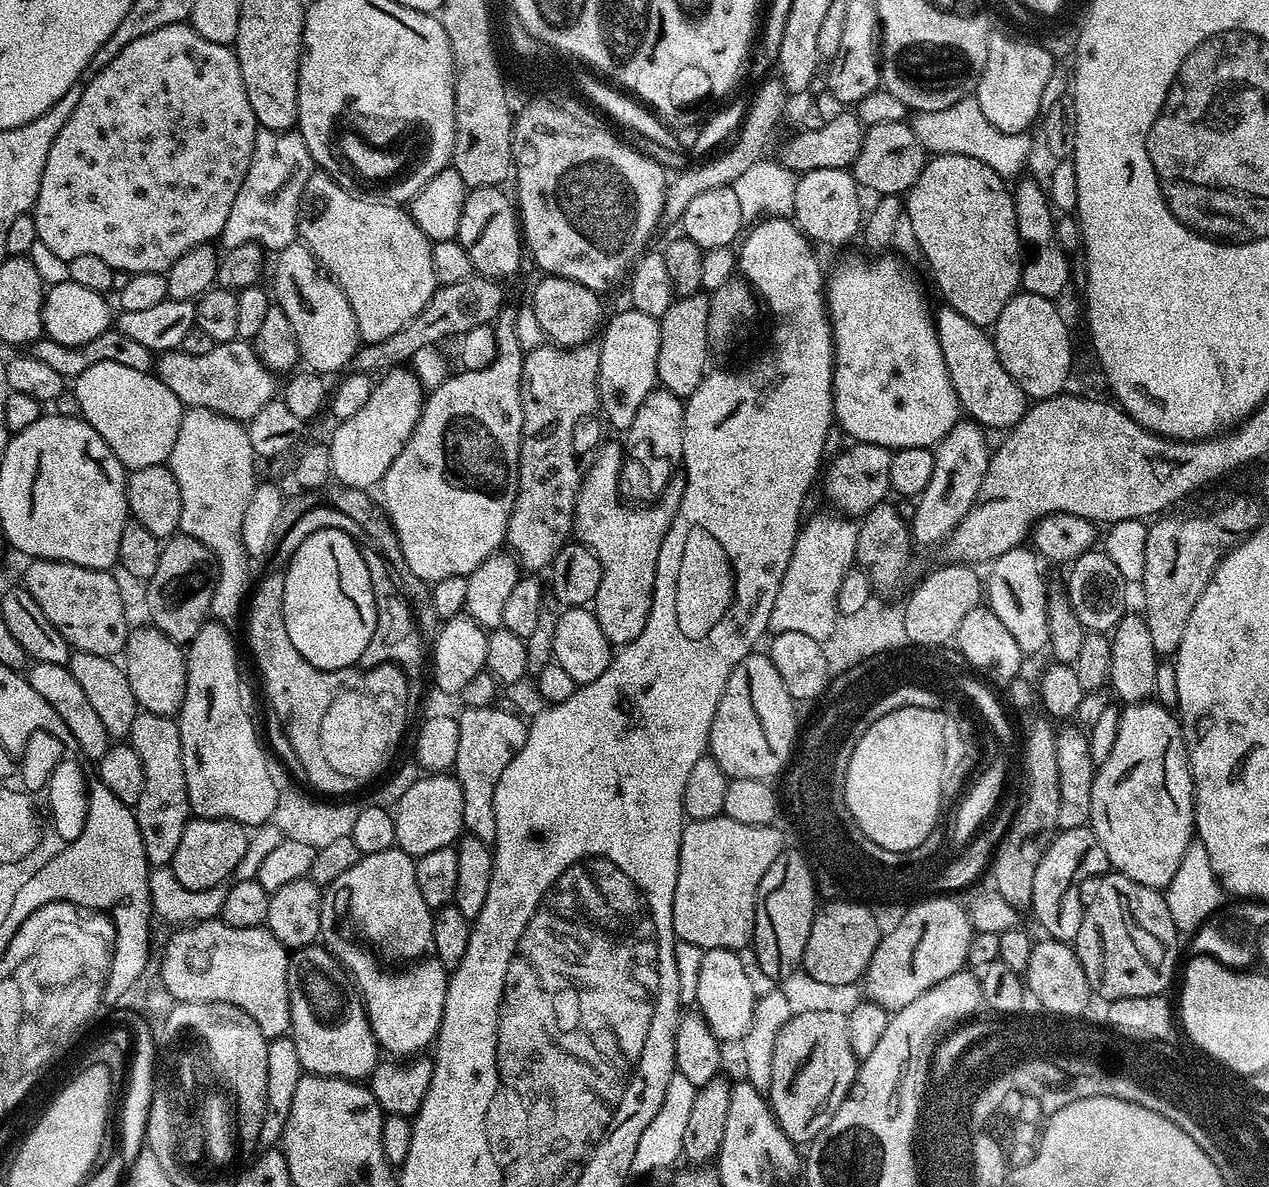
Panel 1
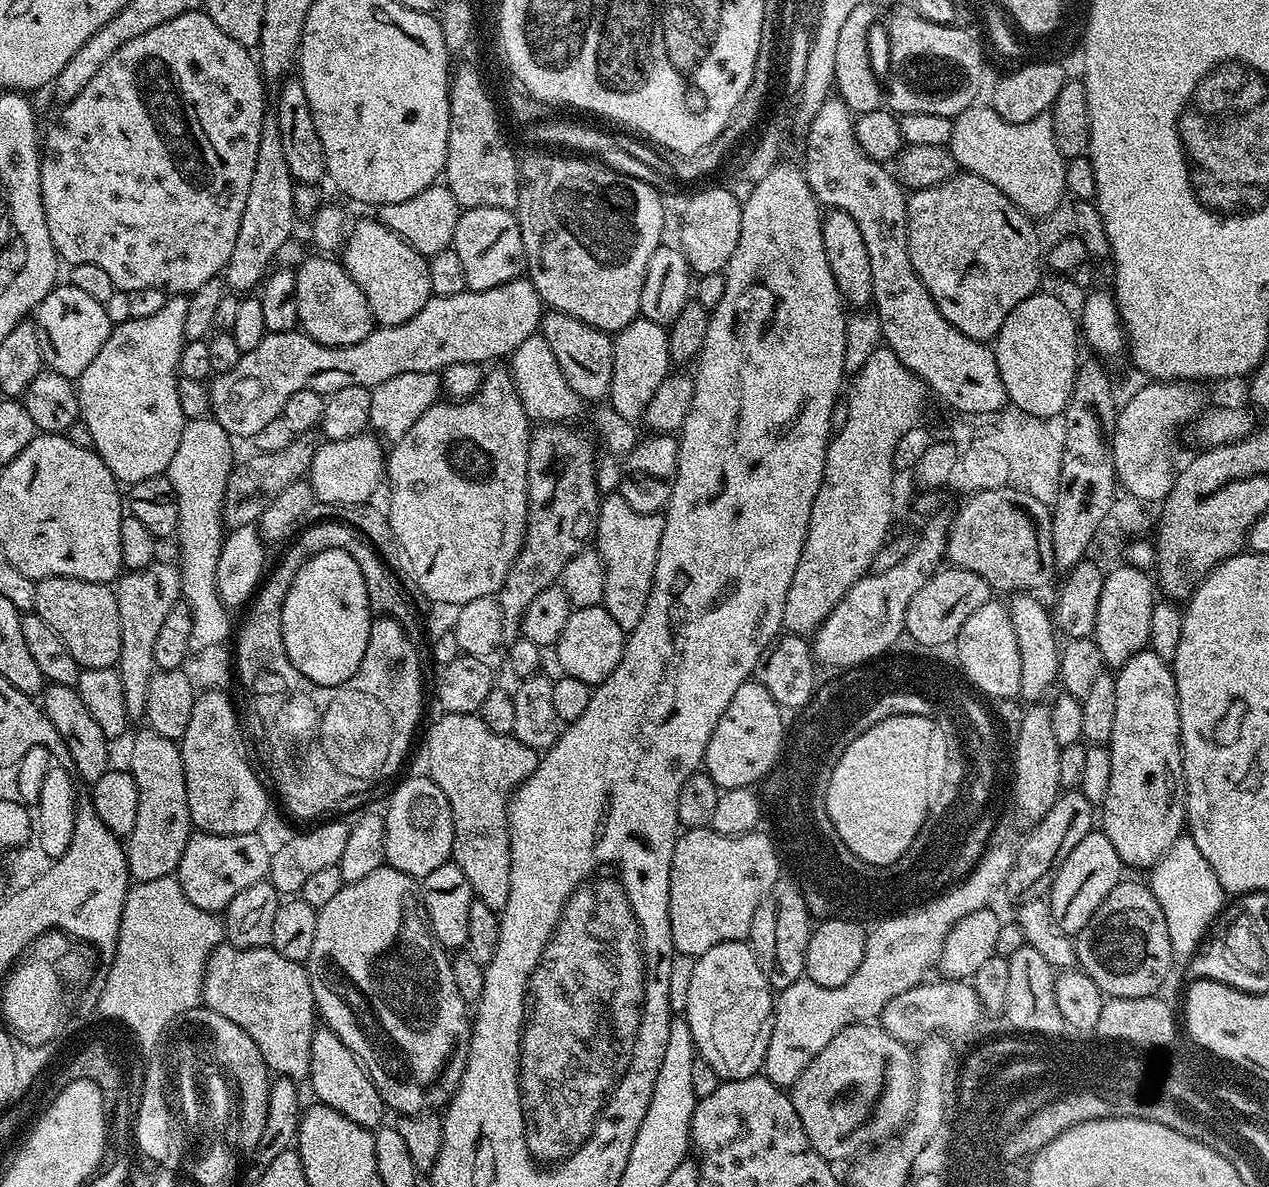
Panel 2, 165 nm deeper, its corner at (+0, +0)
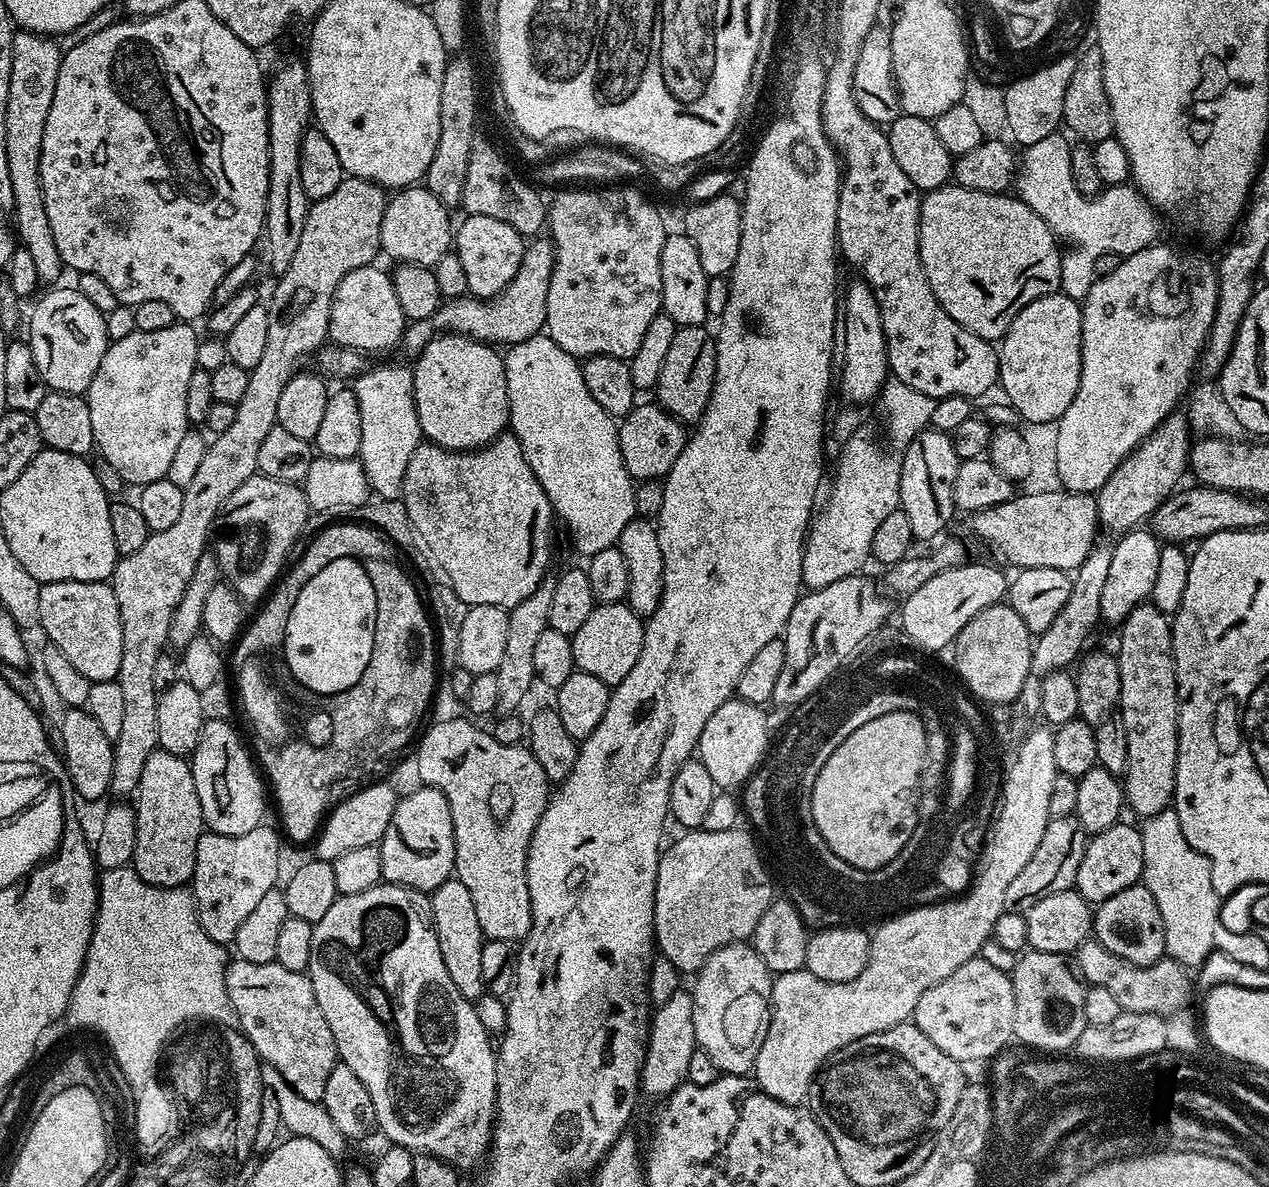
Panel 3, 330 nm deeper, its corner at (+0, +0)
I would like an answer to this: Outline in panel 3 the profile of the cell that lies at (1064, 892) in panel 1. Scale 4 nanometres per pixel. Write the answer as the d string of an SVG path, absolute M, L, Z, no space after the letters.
M1118 822L1106 830L1095 833L1085 843L1082 866L1078 866L1078 878L1074 885L1076 891L1095 906L1106 898L1129 888L1131 884L1141 883L1144 874L1142 862L1142 838L1137 825Z

